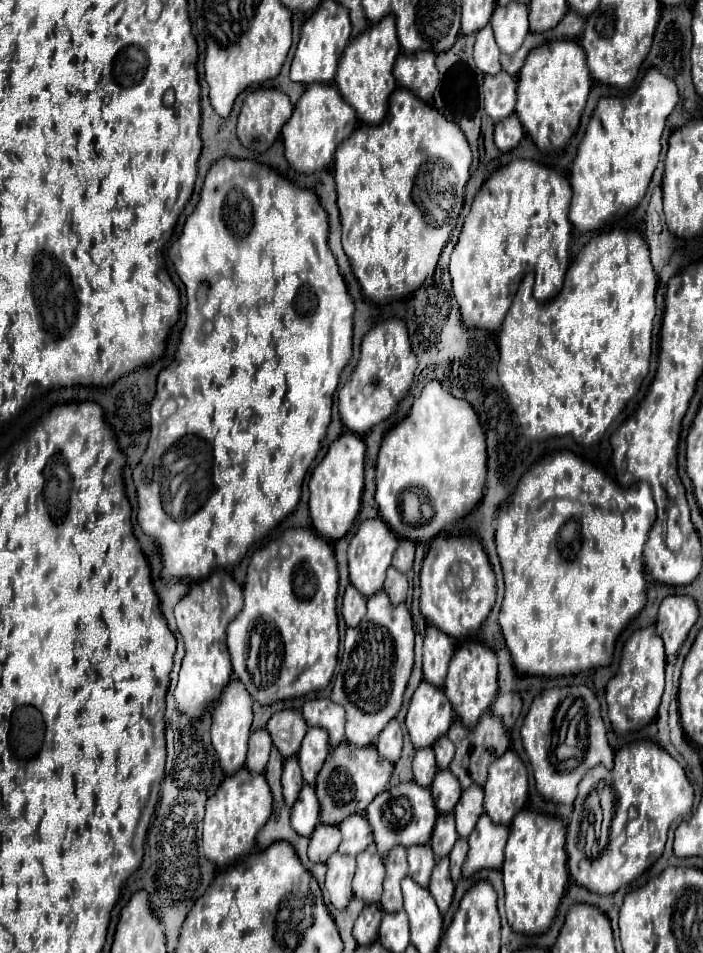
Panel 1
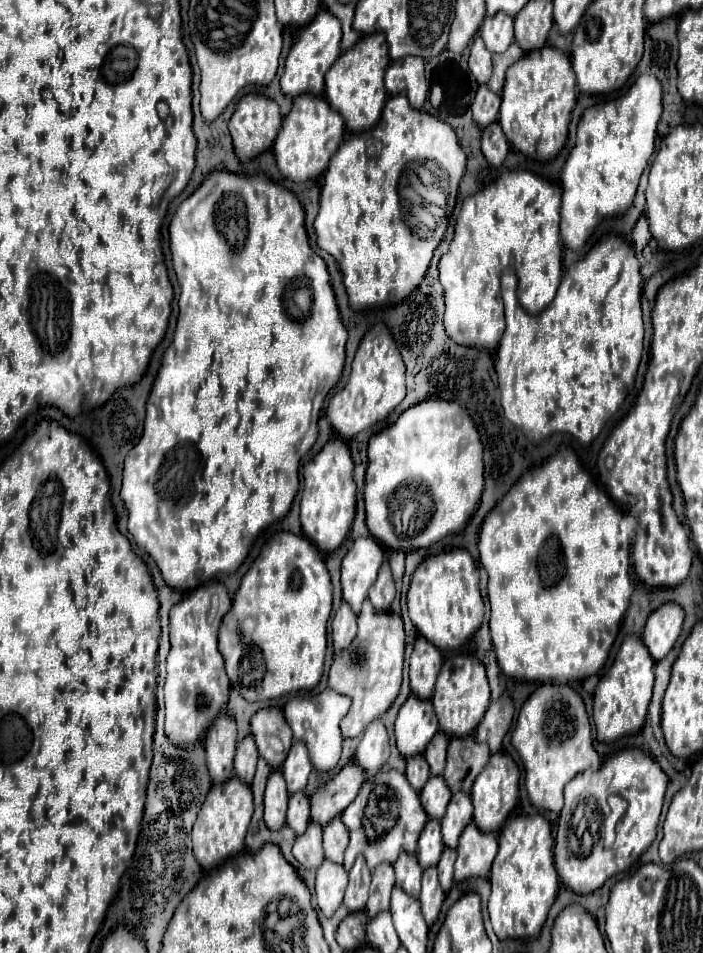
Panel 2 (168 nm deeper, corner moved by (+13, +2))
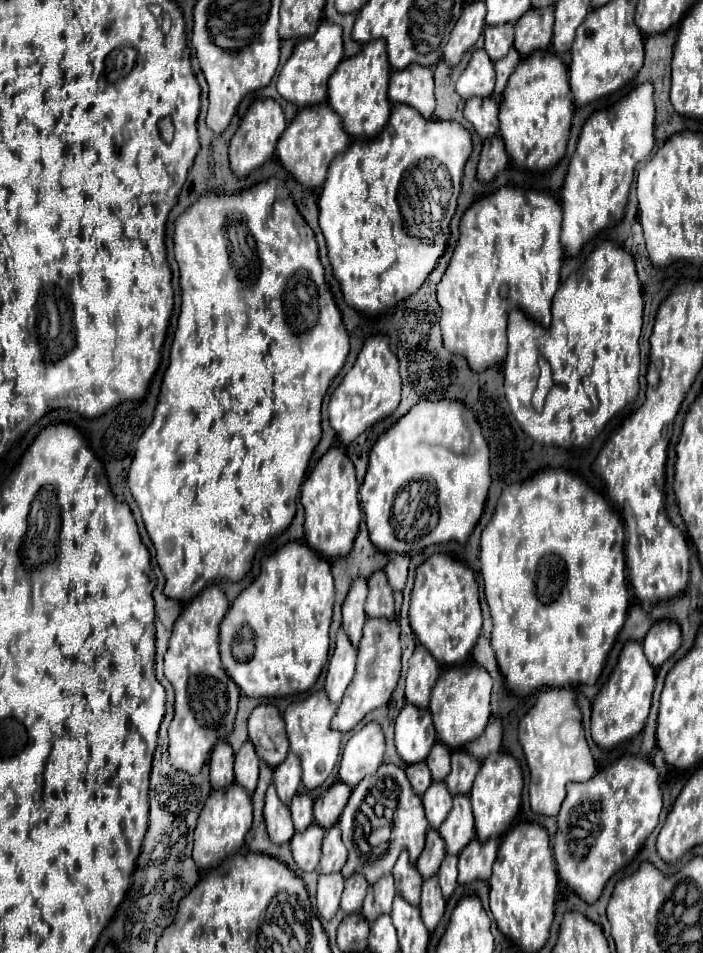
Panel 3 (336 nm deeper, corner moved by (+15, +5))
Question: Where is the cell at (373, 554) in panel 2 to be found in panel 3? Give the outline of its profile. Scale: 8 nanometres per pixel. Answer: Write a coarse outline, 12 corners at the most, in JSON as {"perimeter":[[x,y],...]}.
{"perimeter":[[359,576],[343,602],[343,630],[357,646],[369,584]]}

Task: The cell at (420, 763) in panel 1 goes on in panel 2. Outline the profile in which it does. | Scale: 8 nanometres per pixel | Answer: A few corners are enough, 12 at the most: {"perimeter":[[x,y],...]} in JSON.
{"perimeter":[[423,755],[407,759],[405,771],[411,787],[421,791],[431,777]]}

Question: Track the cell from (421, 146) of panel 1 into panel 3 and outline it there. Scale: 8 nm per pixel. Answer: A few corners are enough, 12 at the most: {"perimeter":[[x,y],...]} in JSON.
{"perimeter":[[393,104],[319,196],[345,302],[391,310],[449,240],[471,134]]}

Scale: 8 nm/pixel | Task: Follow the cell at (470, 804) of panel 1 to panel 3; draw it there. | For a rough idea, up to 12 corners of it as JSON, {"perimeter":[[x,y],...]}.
{"perimeter":[[453,796],[439,828],[445,850],[459,854],[475,836],[469,796]]}

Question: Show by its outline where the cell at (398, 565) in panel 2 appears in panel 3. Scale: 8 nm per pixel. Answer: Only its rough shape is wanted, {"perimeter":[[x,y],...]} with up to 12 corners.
{"perimeter":[[395,554],[385,566],[393,590],[407,582],[409,556]]}

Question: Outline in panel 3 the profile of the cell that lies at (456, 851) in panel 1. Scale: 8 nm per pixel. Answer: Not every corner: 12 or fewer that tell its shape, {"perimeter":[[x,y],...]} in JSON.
{"perimeter":[[447,854],[439,868],[443,896],[457,886],[457,856]]}

